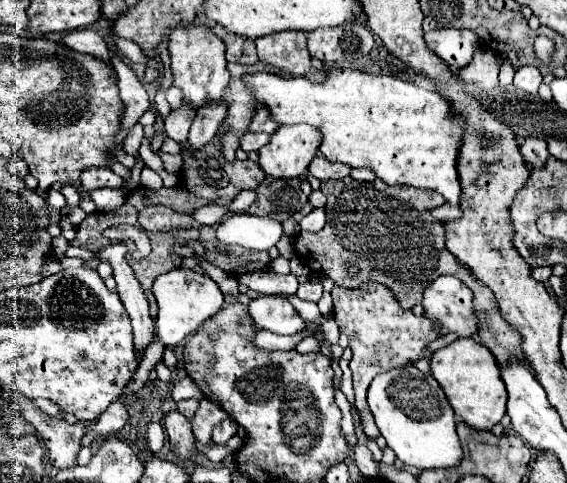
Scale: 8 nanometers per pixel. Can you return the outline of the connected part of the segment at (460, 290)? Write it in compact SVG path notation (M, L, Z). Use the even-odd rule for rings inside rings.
M441 276L425 290L425 316L439 322L437 330L441 334L455 332L459 336L475 336L477 320L471 298L471 290L461 280Z

